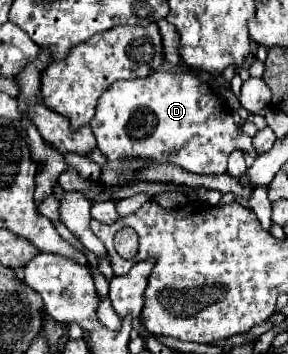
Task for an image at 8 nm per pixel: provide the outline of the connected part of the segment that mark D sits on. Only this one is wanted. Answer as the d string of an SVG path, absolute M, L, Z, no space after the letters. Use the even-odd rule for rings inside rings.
M153 72L147 78L113 82L105 90L105 94L101 94L95 108L95 116L91 118L89 126L97 138L97 148L109 158L109 164L103 168L105 186L123 184L131 178L133 170L127 170L121 164L129 156L153 158L157 162L171 162L195 174L223 174L227 170L227 156L241 144L243 152L257 158L253 140L235 126L233 116L223 106L223 102L211 92L211 88L203 80L199 80L197 76L189 76L185 72Z

